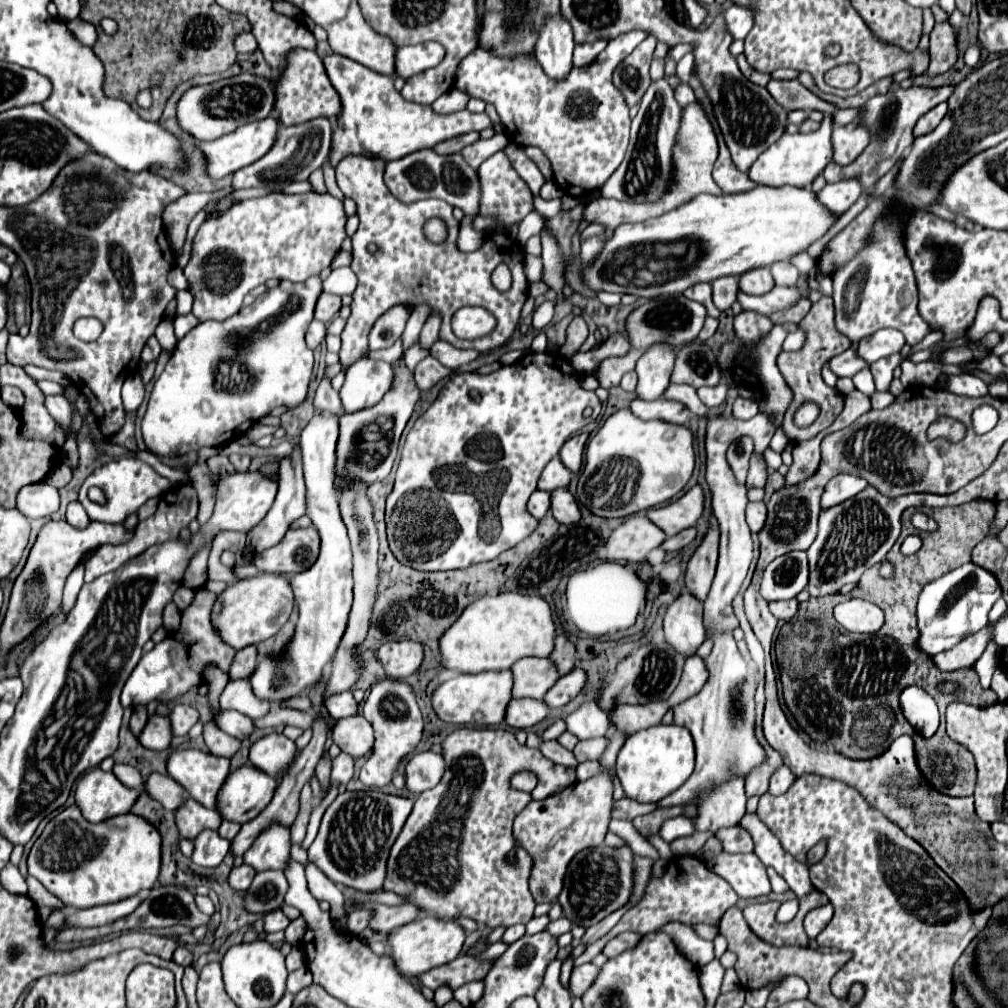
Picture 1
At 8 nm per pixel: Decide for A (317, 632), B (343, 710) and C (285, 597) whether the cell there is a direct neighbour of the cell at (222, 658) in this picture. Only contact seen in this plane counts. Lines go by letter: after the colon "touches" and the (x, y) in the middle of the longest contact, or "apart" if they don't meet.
A: apart
B: apart
C: touches (216, 630)

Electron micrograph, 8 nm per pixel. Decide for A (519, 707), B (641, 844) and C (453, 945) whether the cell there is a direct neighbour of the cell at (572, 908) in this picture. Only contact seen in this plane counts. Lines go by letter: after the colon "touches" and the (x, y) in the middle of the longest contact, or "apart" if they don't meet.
A: apart
B: touches (629, 847)
C: apart

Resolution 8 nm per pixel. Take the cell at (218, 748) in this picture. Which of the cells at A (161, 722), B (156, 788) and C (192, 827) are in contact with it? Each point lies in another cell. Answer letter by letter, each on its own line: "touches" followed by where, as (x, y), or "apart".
A: apart
B: apart
C: apart

